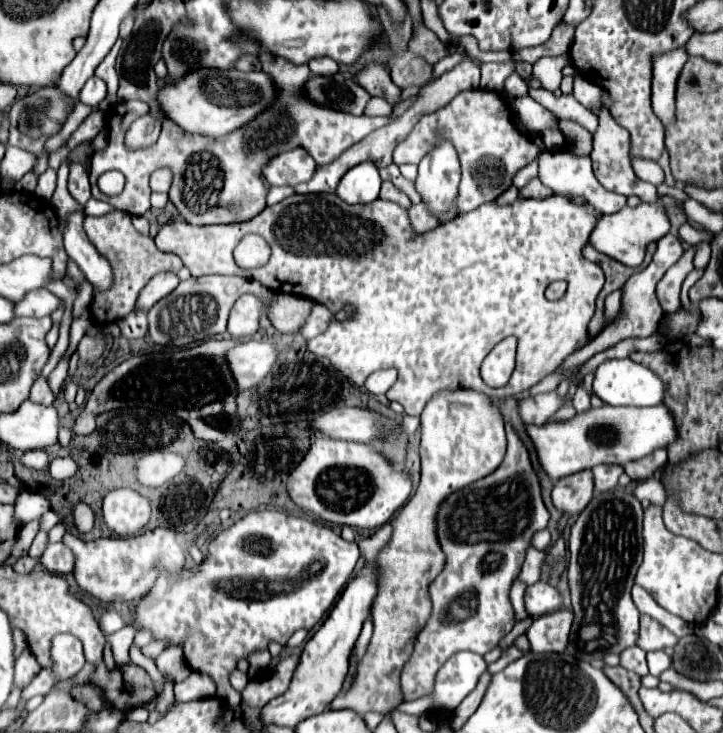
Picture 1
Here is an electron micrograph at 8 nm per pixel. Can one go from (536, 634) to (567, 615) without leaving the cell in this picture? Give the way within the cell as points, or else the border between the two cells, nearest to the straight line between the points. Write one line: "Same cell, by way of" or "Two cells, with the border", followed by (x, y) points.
Same cell, by way of (542, 622)

